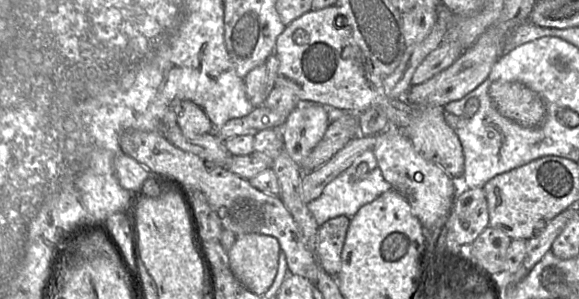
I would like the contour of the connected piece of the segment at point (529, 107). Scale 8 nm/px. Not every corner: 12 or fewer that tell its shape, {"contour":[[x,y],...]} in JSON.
{"contour":[[495,81],[497,111],[523,127],[546,114],[542,98],[519,82]]}

